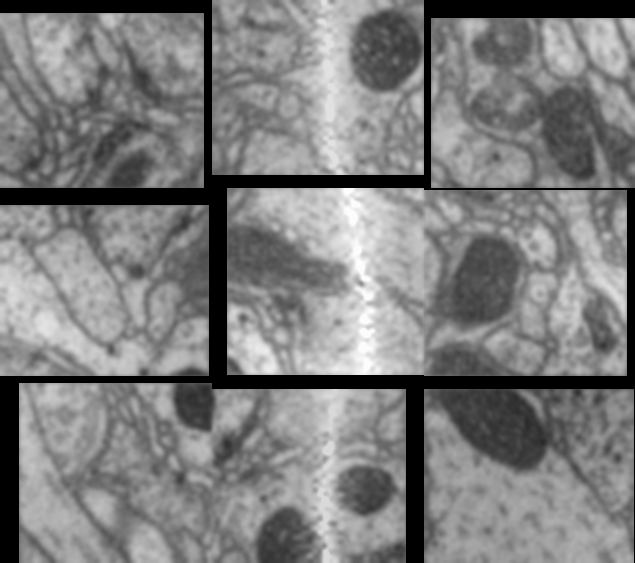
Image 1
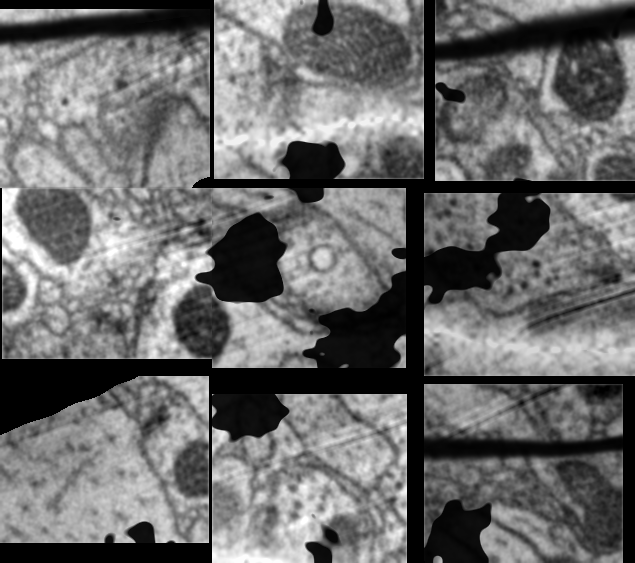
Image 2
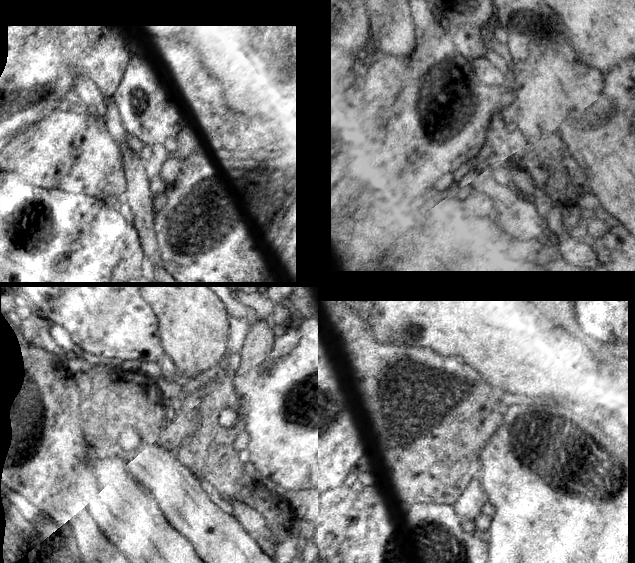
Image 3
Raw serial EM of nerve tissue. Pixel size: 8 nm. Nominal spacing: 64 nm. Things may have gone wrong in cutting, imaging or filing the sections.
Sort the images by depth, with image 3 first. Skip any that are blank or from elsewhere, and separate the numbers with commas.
3, 2, 1

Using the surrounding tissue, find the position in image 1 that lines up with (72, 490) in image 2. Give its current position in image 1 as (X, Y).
(506, 524)

